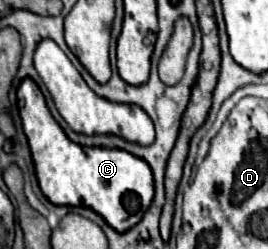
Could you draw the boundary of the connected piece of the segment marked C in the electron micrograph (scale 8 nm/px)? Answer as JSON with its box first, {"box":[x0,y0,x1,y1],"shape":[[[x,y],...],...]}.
{"box":[17,79,155,233],"shape":[[[23,79],[17,88],[19,115],[29,139],[35,175],[43,195],[53,205],[89,207],[117,233],[133,229],[151,207],[155,189],[153,173],[145,161],[119,149],[81,147],[73,143],[49,113],[43,93],[33,79]]]}

